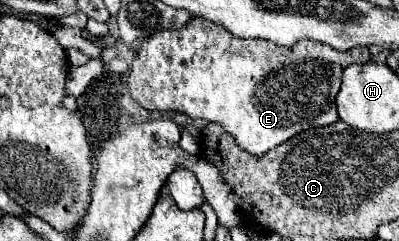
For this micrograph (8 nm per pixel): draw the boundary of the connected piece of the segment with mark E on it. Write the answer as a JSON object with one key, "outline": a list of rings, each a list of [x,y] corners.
{"outline":[[[195,18],[181,30],[157,32],[141,46],[137,60],[129,70],[129,90],[131,96],[147,110],[177,110],[189,118],[219,122],[241,148],[255,156],[263,156],[307,128],[337,122],[339,116],[335,96],[341,86],[343,70],[349,64],[367,64],[369,60],[371,56],[367,46],[339,52],[327,44],[299,40],[299,44],[283,48],[267,40],[235,38],[231,32],[227,32],[227,28],[219,28],[219,24],[211,24],[203,18]]]}

